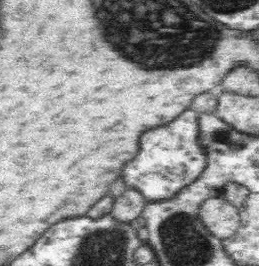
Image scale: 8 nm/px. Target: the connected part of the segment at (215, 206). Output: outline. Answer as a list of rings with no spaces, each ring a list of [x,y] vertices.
[[[223,194],[205,200],[199,215],[202,222],[224,240],[236,233],[241,225],[240,208]]]

